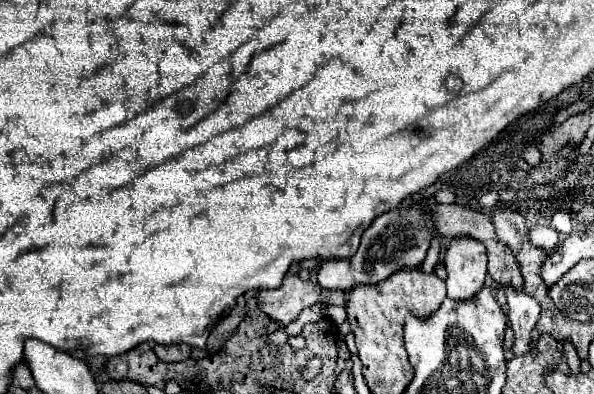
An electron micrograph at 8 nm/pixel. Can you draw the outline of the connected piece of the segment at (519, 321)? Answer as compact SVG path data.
M501 287L507 297L507 317L515 331L515 355L523 355L531 349L531 331L539 319L541 307L539 301L531 295L525 295L523 291L515 291L515 287Z

